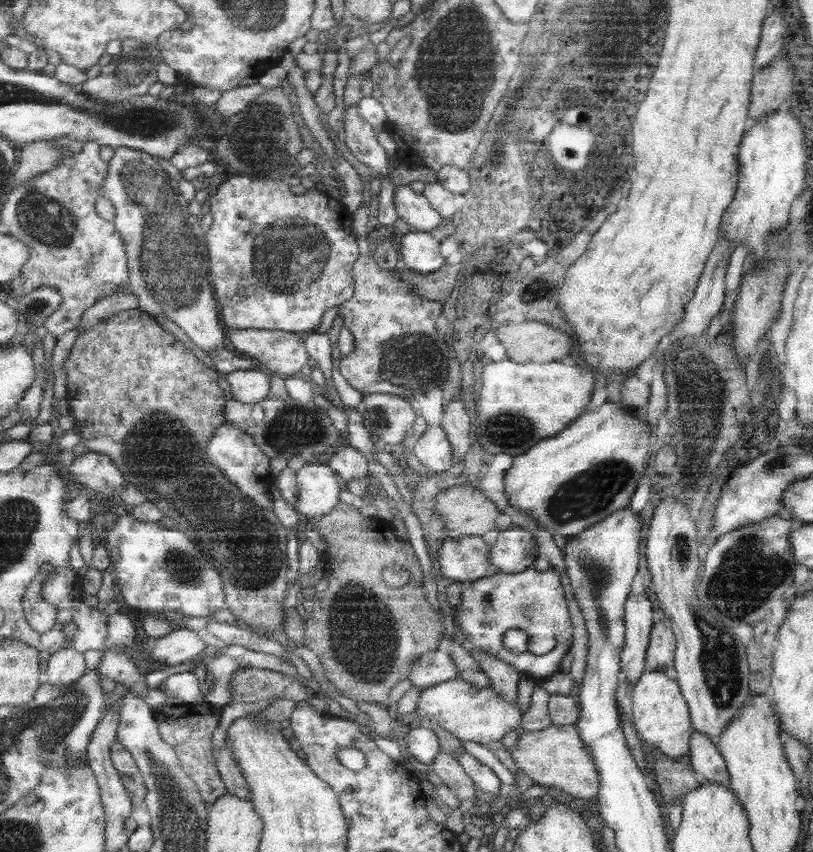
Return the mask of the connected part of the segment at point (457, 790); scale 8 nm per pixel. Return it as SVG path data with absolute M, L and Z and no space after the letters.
M440 752L438 759L432 765L432 769L442 779L443 785L448 786L462 802L477 799L478 788L474 780L466 773L466 770L454 754Z

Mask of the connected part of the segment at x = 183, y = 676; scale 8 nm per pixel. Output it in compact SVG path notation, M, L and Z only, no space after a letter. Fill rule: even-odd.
M172 671L171 676L163 683L163 688L182 701L182 709L190 709L198 703L210 703L202 690L201 673Z

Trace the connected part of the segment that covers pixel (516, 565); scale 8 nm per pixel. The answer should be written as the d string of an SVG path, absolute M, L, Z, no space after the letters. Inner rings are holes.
M509 528L498 533L497 541L489 545L489 560L493 572L514 574L533 565L537 543L525 529Z

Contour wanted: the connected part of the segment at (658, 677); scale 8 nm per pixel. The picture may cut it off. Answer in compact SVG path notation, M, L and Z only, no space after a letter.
M645 672L633 686L631 699L632 722L642 742L654 746L670 759L686 760L693 732L689 708L677 680L670 679L667 673Z

